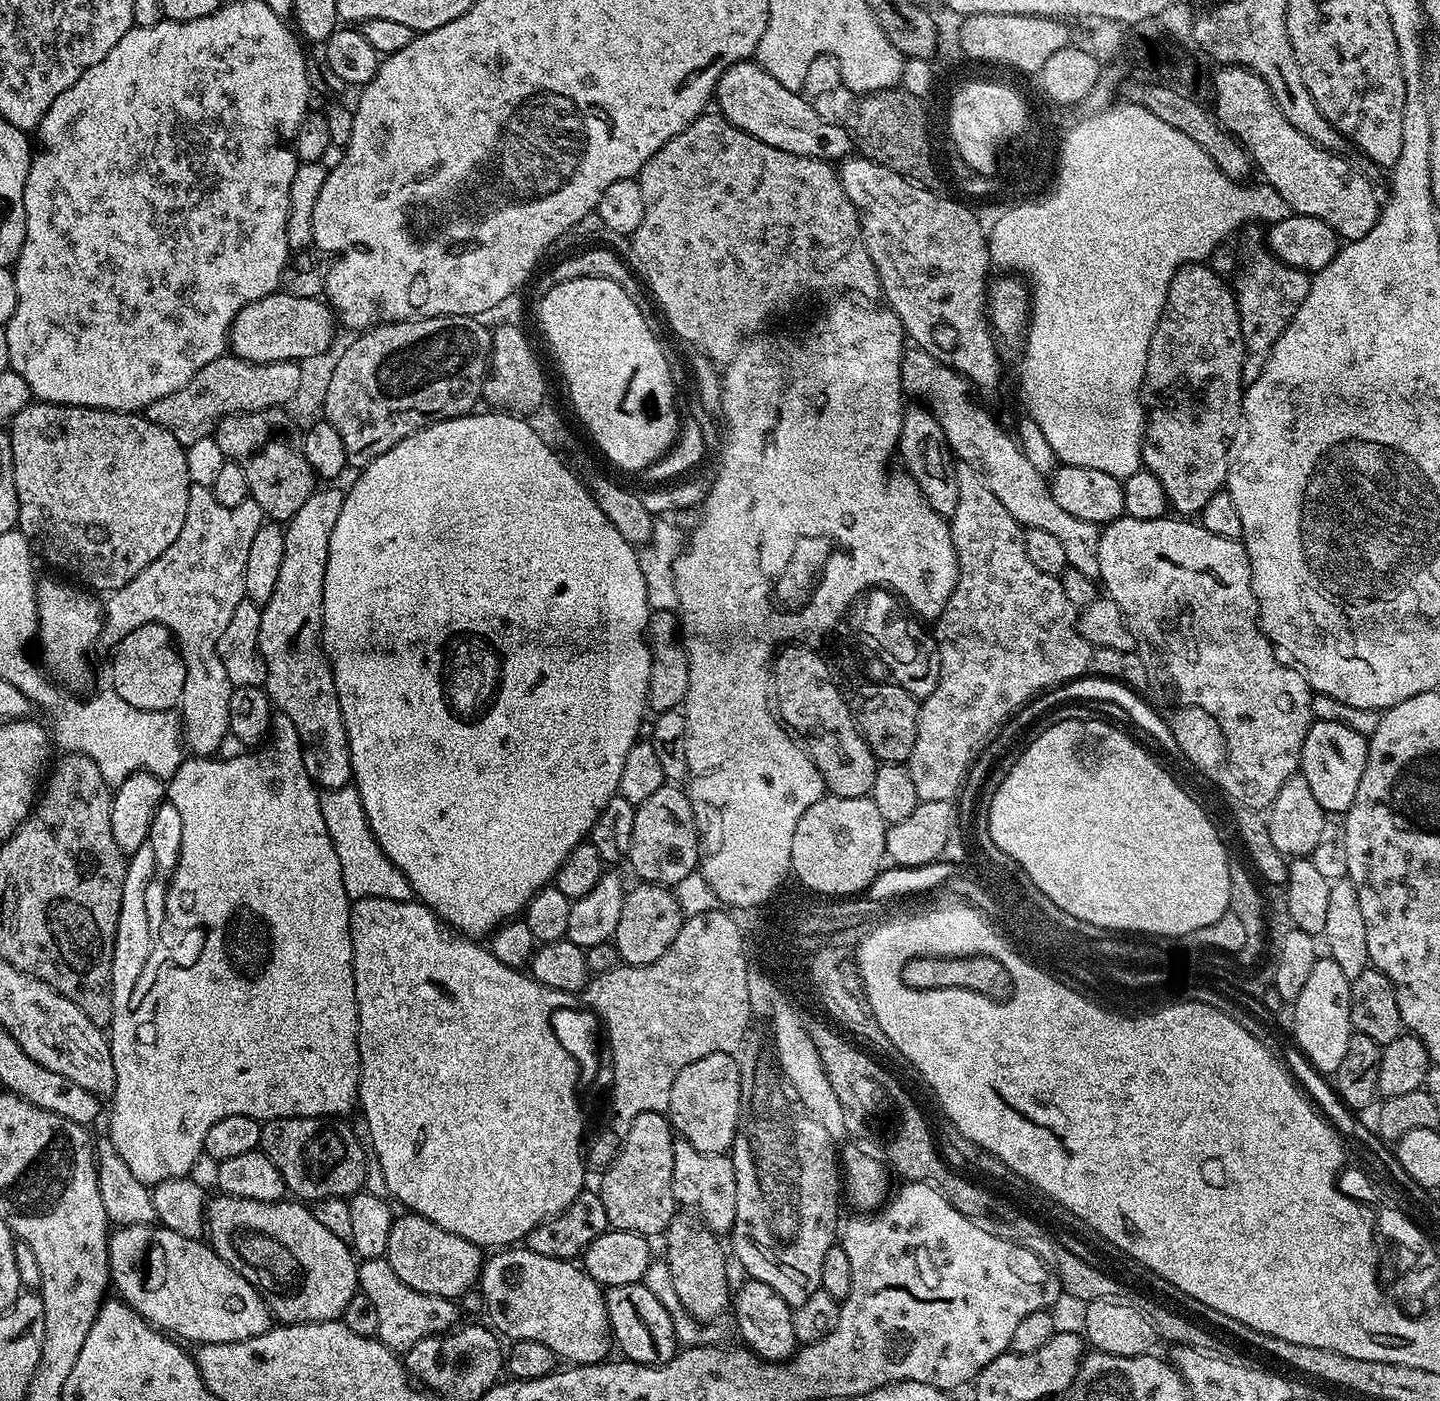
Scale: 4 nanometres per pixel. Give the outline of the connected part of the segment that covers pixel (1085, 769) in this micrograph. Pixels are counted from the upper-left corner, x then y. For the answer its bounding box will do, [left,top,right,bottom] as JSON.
[988,720,1230,937]

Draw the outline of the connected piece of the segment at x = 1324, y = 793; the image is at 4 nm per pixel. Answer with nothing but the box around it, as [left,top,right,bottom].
[1299,720,1368,814]

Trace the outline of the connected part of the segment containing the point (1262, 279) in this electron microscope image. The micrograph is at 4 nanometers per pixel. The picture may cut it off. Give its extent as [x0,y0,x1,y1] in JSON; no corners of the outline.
[1234,254,1312,385]

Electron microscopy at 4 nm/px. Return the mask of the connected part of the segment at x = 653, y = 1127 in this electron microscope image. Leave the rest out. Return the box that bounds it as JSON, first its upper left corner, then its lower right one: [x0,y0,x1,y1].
[598,1112,678,1238]

